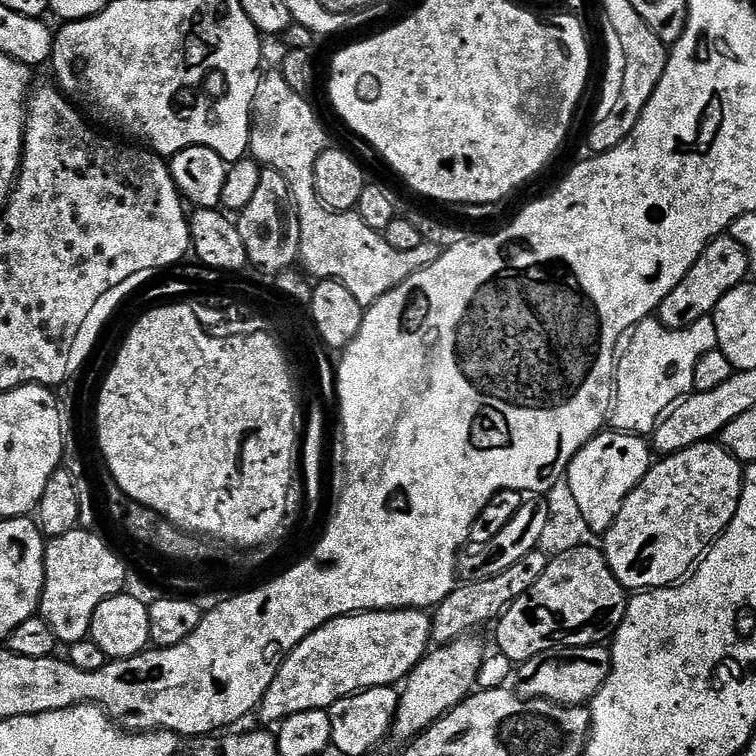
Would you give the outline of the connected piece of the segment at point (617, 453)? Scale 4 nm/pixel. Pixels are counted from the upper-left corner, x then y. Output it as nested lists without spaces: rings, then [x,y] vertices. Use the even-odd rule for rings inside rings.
[[[605,430],[578,450],[566,473],[566,487],[573,492],[582,518],[592,532],[603,534],[608,531],[626,498],[640,485],[653,463],[654,452],[649,441],[630,432]]]

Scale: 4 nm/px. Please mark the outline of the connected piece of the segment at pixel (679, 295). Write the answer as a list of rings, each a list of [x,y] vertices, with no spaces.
[[[731,235],[716,237],[704,247],[694,266],[690,266],[690,270],[682,278],[682,282],[678,282],[678,286],[674,286],[674,290],[670,290],[668,297],[661,302],[658,309],[660,323],[673,330],[689,328],[702,317],[711,316],[724,295],[745,283],[748,275],[746,250],[742,250],[742,246],[733,240]]]

